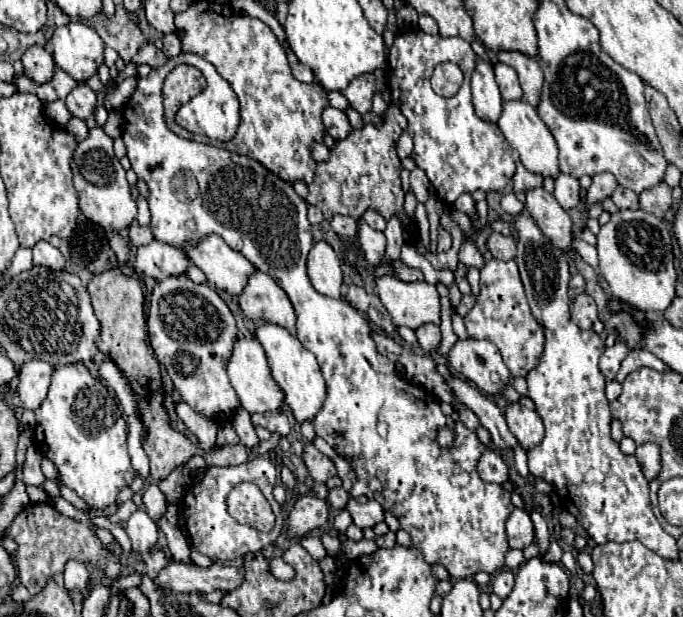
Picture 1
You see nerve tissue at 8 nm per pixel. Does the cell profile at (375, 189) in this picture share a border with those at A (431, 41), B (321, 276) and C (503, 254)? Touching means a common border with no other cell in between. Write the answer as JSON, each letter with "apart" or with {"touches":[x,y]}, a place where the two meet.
{"A":{"touches":[401,114]},"B":"apart","C":"apart"}

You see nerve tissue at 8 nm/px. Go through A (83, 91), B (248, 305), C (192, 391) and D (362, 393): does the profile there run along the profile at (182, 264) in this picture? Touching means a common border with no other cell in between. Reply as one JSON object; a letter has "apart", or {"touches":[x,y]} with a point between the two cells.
{"A":"apart","B":"apart","C":{"touches":[168,276]},"D":{"touches":[168,245]}}

